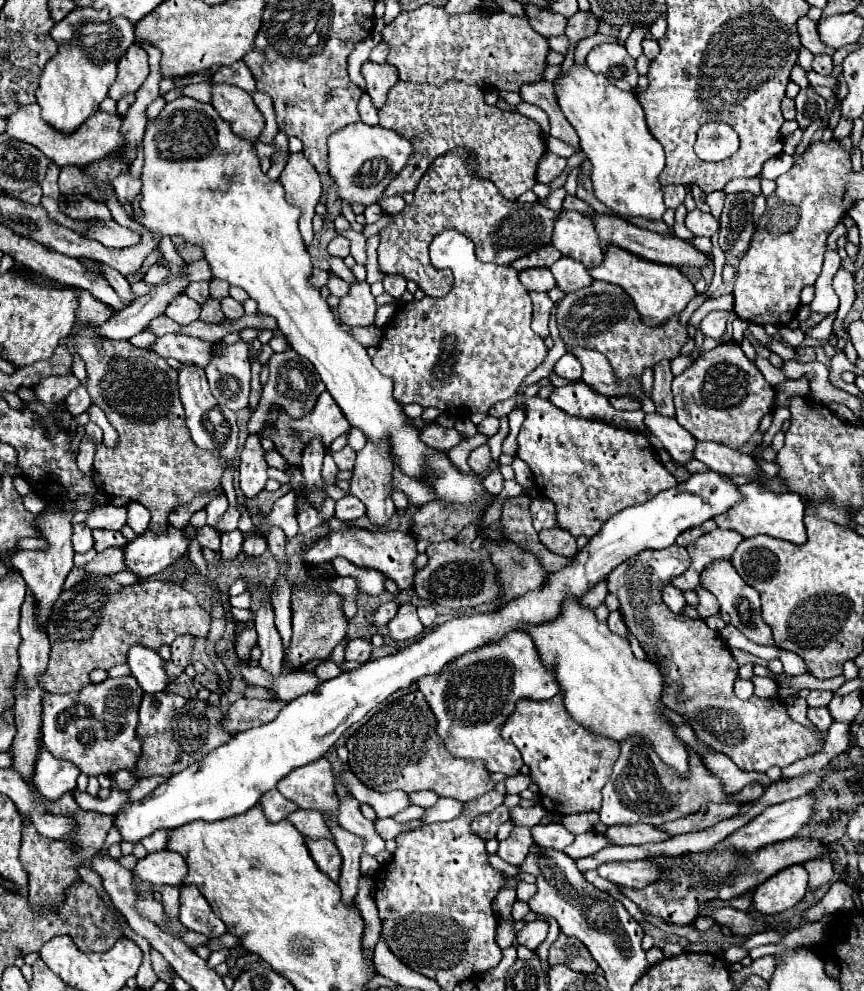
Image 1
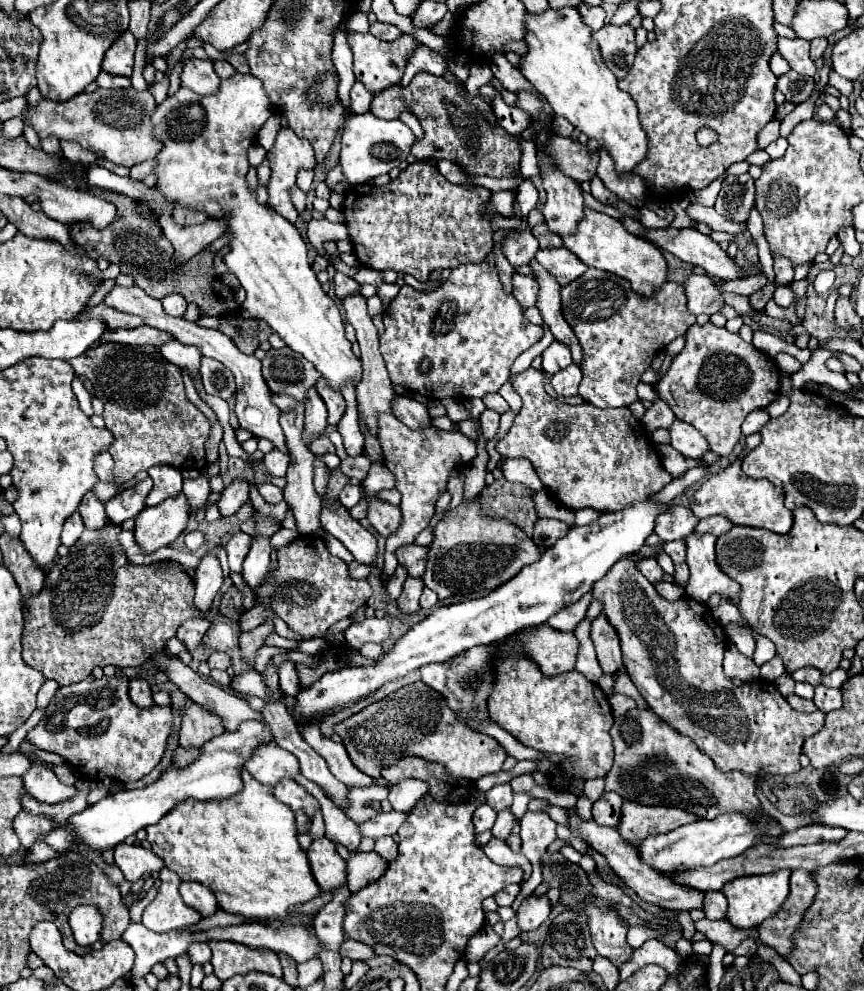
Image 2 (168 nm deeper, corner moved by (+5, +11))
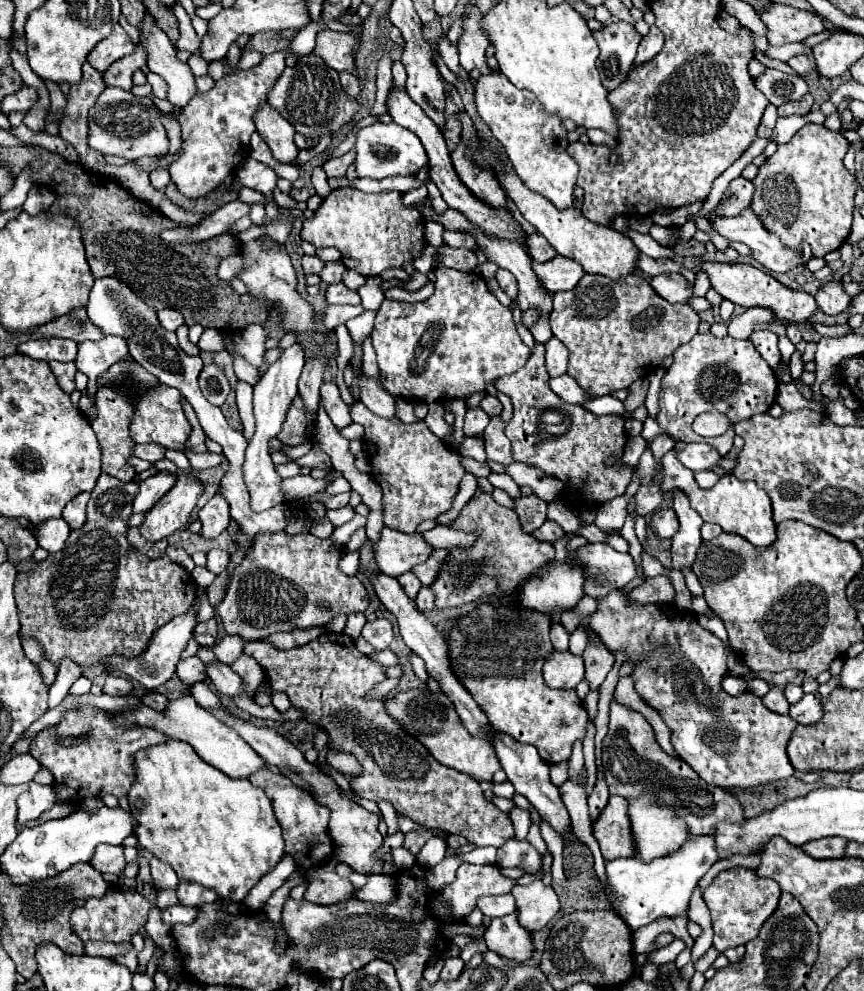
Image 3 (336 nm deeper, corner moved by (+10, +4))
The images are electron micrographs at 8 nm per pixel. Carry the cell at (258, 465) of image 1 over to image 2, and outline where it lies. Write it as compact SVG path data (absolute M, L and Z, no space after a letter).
M236 477L222 493L222 497L218 499L218 507L220 507L220 513L222 517L228 517L228 515L234 515L240 505L248 499L250 495L250 483L248 479L244 477Z

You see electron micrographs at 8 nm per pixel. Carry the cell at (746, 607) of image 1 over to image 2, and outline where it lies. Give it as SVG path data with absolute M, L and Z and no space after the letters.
M690 535L686 537L688 543L688 567L690 567L690 579L686 585L686 593L706 603L712 593L718 593L730 601L734 601L742 587L722 573L718 561L716 561L716 537L712 535Z

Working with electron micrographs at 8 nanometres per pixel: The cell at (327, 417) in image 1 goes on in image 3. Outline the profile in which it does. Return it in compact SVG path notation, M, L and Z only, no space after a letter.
M325 382L321 386L321 396L323 396L323 402L325 402L325 410L331 418L331 422L341 430L345 426L349 426L353 420L351 420L351 408L349 404L343 402L341 394L339 394L339 388L335 382Z

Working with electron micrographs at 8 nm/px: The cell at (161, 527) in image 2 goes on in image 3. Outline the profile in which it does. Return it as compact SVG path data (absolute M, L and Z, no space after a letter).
M179 474L175 486L147 512L145 522L141 524L141 534L147 540L157 542L171 536L179 528L185 528L203 490L205 486L199 478Z

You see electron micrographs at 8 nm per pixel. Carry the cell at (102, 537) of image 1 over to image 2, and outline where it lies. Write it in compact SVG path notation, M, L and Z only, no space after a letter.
M86 493L86 497L82 499L80 507L78 507L82 521L86 525L86 529L94 529L94 531L102 531L108 525L108 517L104 513L104 505L102 501L98 501L92 493Z

